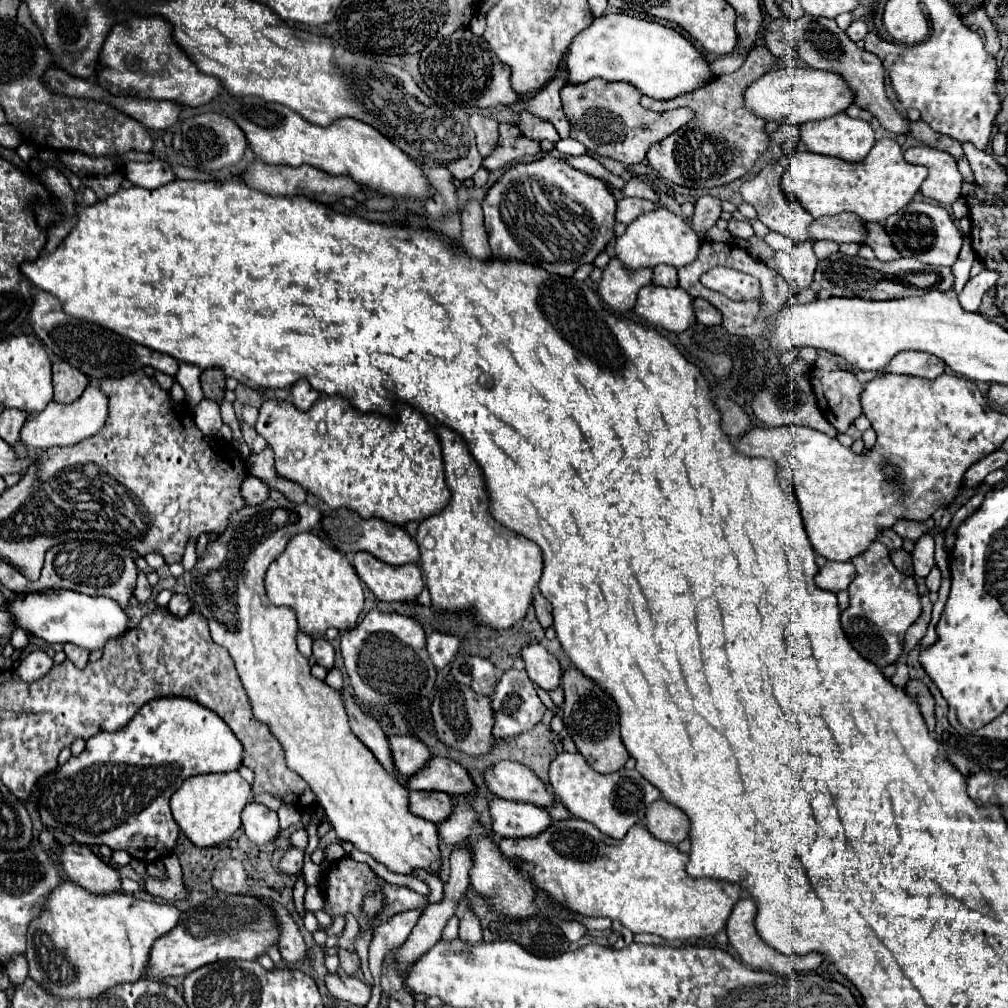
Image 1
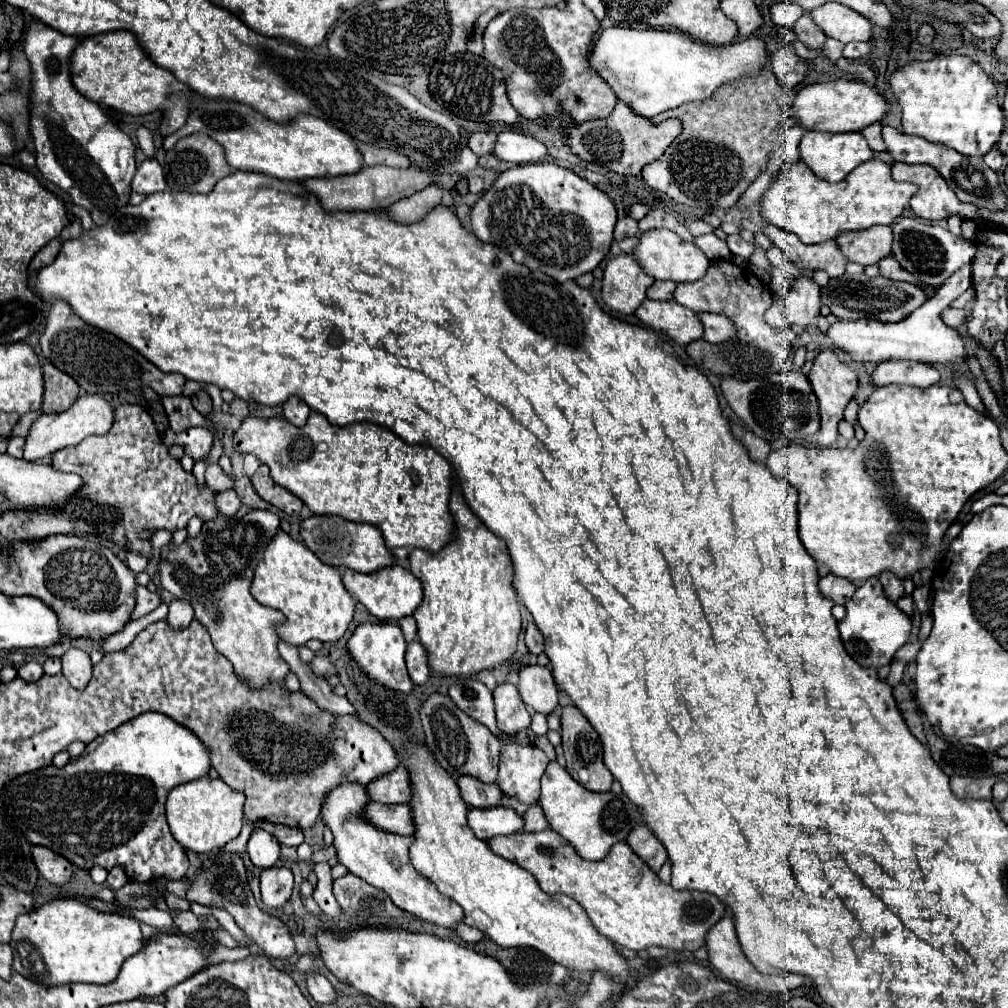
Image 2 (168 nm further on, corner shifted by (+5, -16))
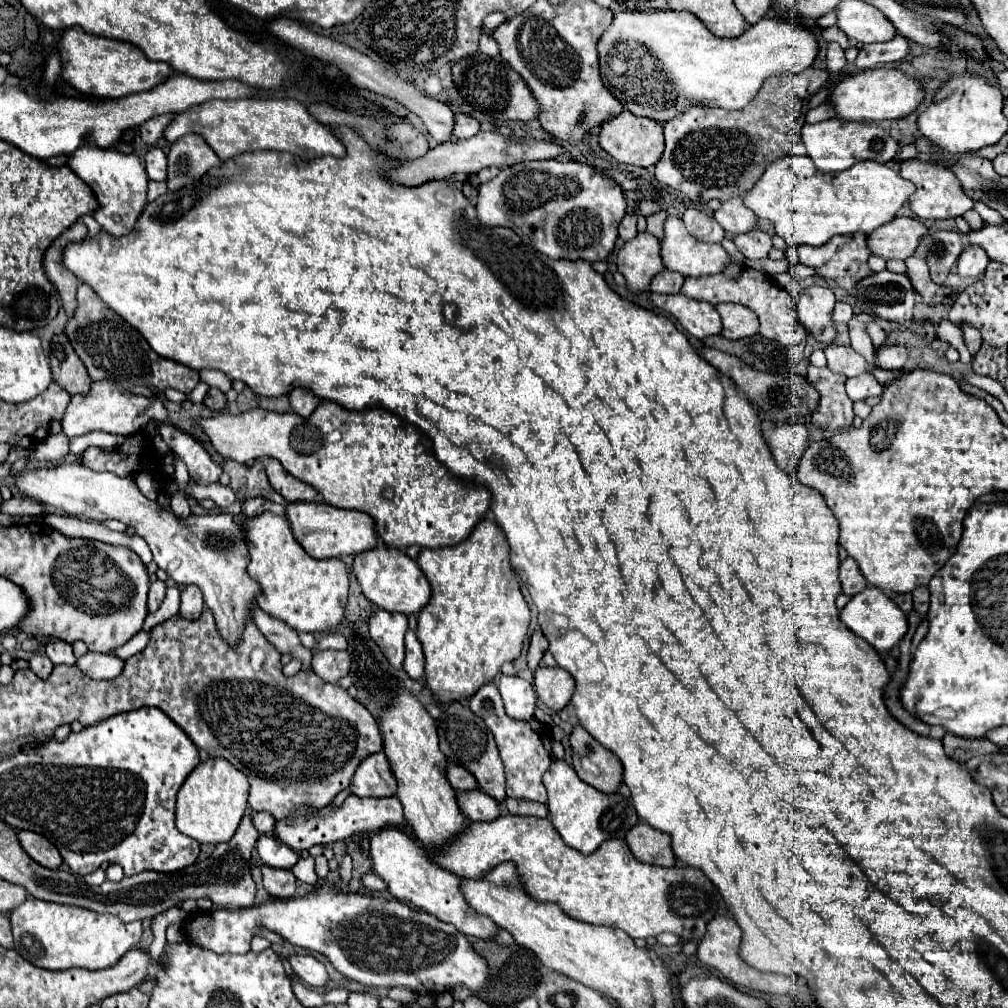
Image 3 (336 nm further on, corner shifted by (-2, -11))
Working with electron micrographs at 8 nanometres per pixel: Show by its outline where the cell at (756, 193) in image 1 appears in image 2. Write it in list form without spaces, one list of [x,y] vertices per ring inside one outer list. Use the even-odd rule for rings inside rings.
[[[765,224],[763,234],[777,244],[785,256],[799,268],[809,270],[825,270],[831,278],[839,278],[845,272],[843,266],[843,254],[839,252],[835,240],[827,240],[821,244],[801,244],[797,236],[791,232],[785,232],[783,228],[773,228],[773,224]]]

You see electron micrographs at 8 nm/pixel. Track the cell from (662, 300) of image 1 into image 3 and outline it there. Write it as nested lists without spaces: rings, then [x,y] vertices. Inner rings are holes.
[[[682,293],[678,295],[652,295],[652,303],[674,315],[678,323],[696,339],[704,339],[708,335],[718,335],[722,331],[722,321],[714,305],[706,301],[690,299]]]

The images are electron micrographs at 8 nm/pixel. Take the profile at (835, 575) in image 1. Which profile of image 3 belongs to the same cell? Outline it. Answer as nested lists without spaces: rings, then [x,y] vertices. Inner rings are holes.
[[[846,557],[842,561],[842,565],[840,565],[840,583],[842,583],[842,593],[846,593],[850,597],[856,595],[856,593],[860,593],[868,585],[866,579],[864,579],[864,575],[860,573],[856,561],[852,557]]]

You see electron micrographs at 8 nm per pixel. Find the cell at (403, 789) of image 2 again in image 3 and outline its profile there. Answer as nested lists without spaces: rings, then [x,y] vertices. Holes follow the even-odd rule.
[[[382,751],[368,755],[368,759],[360,763],[352,777],[350,791],[356,797],[392,797],[396,793],[396,779]]]

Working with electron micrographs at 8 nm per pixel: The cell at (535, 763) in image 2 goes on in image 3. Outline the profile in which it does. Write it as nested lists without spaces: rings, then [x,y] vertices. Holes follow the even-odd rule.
[[[494,683],[482,685],[476,691],[476,695],[470,697],[468,705],[486,723],[486,727],[494,733],[494,739],[496,739],[496,745],[498,745],[498,751],[500,751],[500,757],[504,763],[504,773],[506,773],[506,795],[516,797],[516,799],[546,803],[546,789],[542,783],[542,775],[552,763],[550,729],[546,725],[538,723],[536,719],[530,719],[530,721],[510,719],[504,711],[502,697]]]

